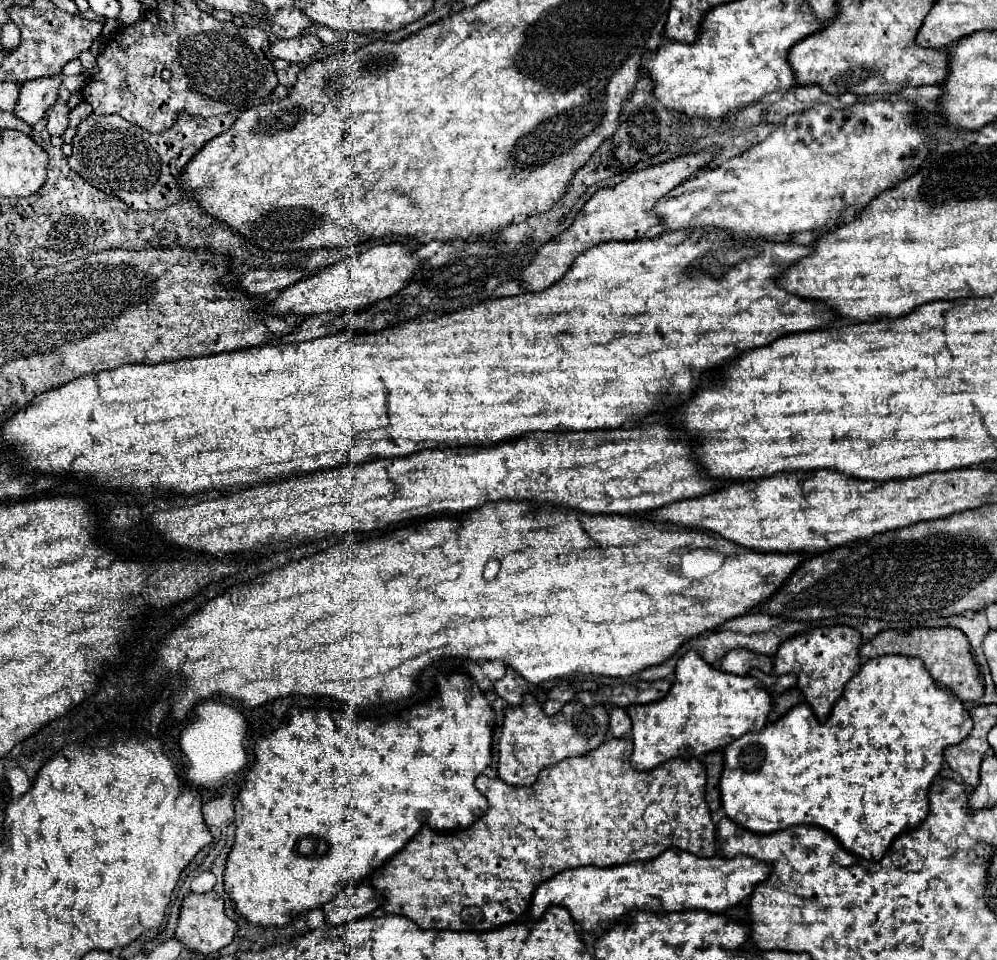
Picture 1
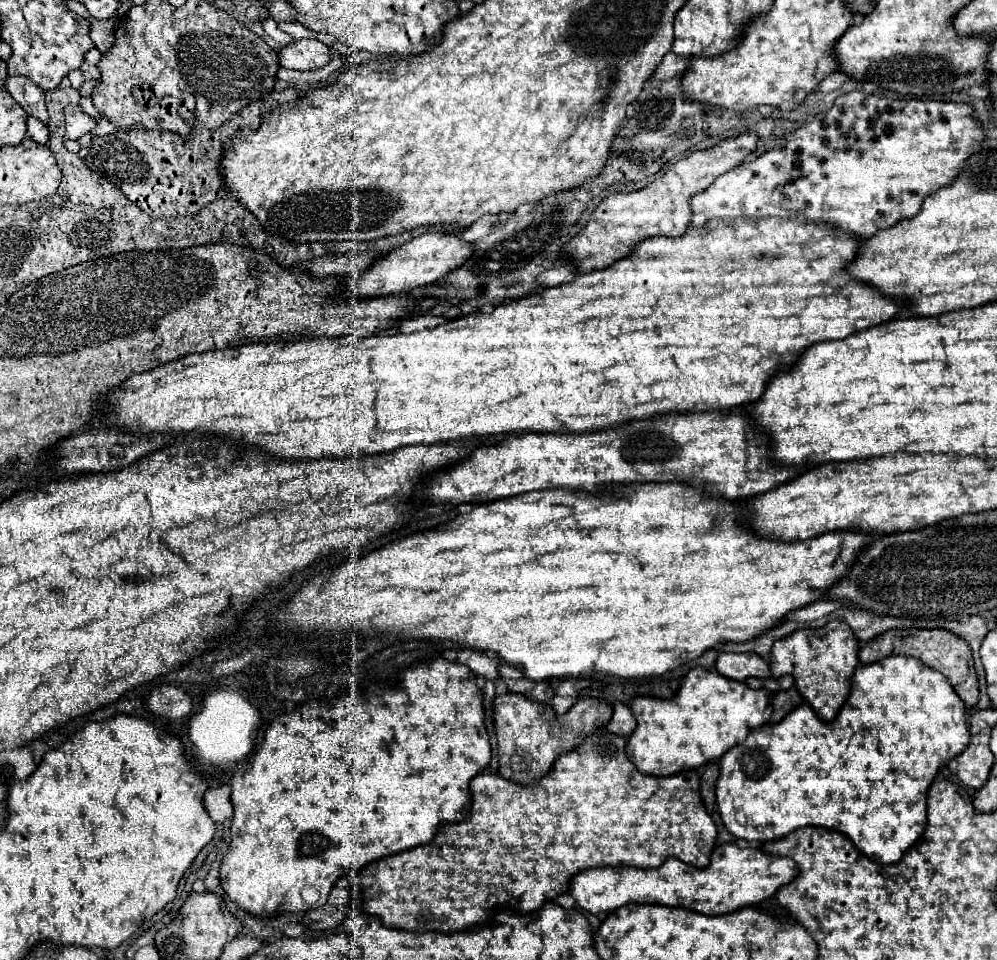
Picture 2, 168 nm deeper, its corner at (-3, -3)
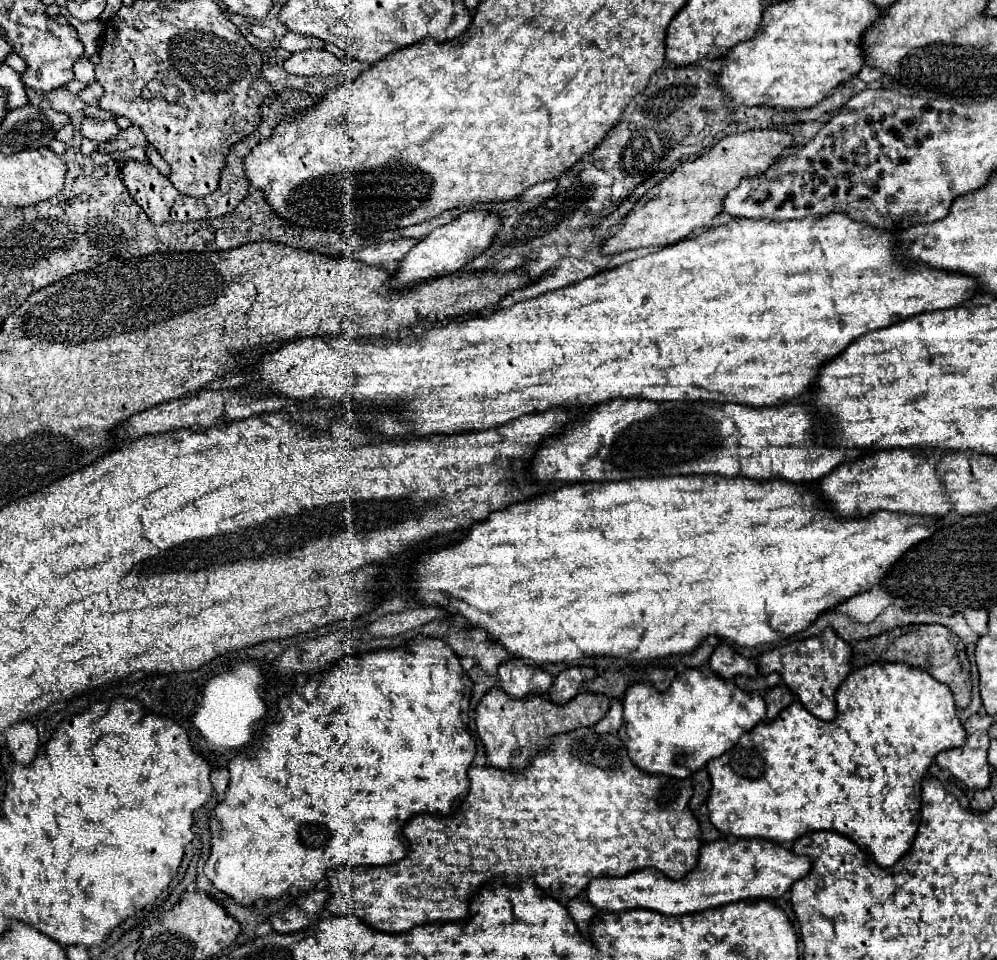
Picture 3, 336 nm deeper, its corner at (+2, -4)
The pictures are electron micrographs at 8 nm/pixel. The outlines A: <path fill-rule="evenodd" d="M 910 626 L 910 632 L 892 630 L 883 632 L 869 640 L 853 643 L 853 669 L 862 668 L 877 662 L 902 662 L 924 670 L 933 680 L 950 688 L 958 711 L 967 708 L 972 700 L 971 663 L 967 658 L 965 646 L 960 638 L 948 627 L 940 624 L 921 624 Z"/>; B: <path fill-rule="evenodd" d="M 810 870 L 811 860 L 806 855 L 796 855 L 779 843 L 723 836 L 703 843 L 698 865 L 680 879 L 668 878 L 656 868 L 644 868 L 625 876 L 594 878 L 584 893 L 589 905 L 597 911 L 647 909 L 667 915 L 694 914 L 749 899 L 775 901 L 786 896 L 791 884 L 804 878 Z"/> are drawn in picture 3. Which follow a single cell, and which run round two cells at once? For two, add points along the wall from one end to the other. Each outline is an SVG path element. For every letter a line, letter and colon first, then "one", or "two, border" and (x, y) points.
A: one
B: one

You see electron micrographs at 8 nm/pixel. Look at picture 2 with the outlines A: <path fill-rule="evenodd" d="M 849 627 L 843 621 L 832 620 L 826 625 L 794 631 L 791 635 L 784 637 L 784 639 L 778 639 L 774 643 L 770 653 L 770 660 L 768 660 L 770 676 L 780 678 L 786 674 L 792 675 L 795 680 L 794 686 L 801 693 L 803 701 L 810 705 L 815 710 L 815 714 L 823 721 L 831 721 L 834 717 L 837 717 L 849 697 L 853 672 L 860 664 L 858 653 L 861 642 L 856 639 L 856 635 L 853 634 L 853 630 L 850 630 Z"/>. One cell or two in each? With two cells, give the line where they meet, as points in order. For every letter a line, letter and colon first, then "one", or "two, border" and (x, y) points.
A: one

